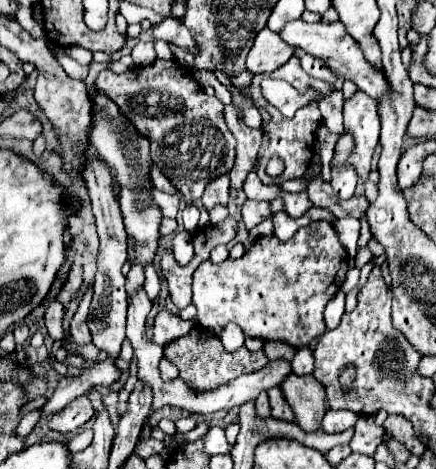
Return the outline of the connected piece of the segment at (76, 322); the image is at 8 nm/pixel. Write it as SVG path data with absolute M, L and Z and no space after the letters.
M91 286L83 293L83 299L81 299L81 303L79 303L79 309L77 309L77 313L75 313L73 321L71 321L69 333L71 333L71 337L73 337L73 341L75 341L77 345L85 345L85 343L91 341L89 327L87 327L87 321L85 321L85 319L87 319L87 313L89 313L92 296L93 288Z

